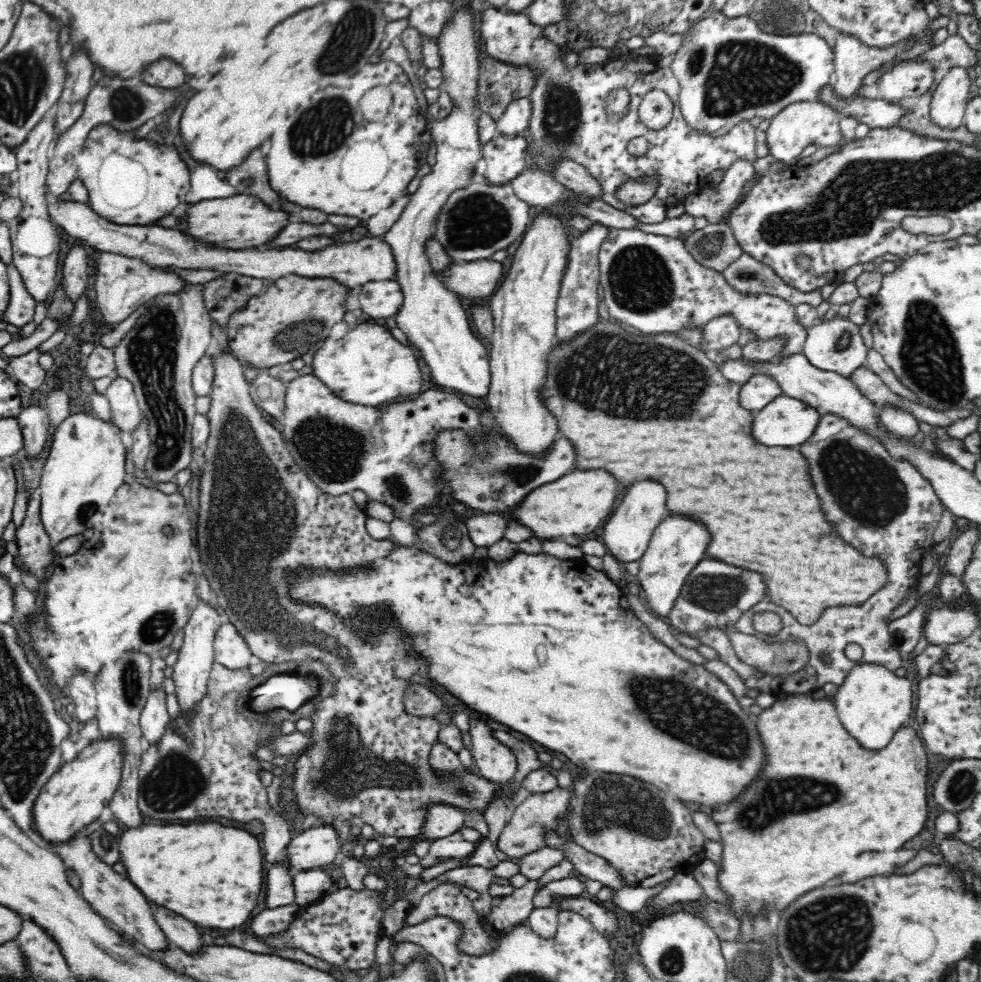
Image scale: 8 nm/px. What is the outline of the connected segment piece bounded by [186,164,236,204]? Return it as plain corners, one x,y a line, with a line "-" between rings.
201,164
189,176
191,188
186,198
188,204
236,195
235,188
225,184
220,174
208,165

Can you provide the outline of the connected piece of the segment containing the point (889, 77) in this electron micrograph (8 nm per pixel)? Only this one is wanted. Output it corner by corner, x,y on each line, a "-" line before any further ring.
926,61
902,62
880,79
880,92
885,101
921,96
932,86
934,71

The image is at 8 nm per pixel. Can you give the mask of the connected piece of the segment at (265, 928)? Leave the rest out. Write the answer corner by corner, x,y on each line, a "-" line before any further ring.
294,903
273,909
265,908
251,917
252,922
248,928
257,938
282,933
288,929
299,909
300,906
294,905

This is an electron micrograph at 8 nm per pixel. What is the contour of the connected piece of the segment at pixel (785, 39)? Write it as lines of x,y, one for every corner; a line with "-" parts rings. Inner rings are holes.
722,11
712,13
707,18
700,20
689,29
682,41
680,48
673,55
672,64
670,68
672,73
678,79
679,90
679,107
681,113
685,118
685,121
694,129
700,132
706,133
710,136
722,136
727,132
730,132
731,128
734,128
738,123
743,120
752,120
759,116
760,118
768,119
769,121
773,116
776,116
783,108
786,108
789,104
802,101
816,101
816,94
820,88
824,88
830,80
830,74
834,70
833,58
835,53
828,47
828,43
822,39
822,37
814,33
802,33
800,35
788,35
778,36
772,33
768,34
758,27
757,22
749,15
742,15
738,18
726,17

